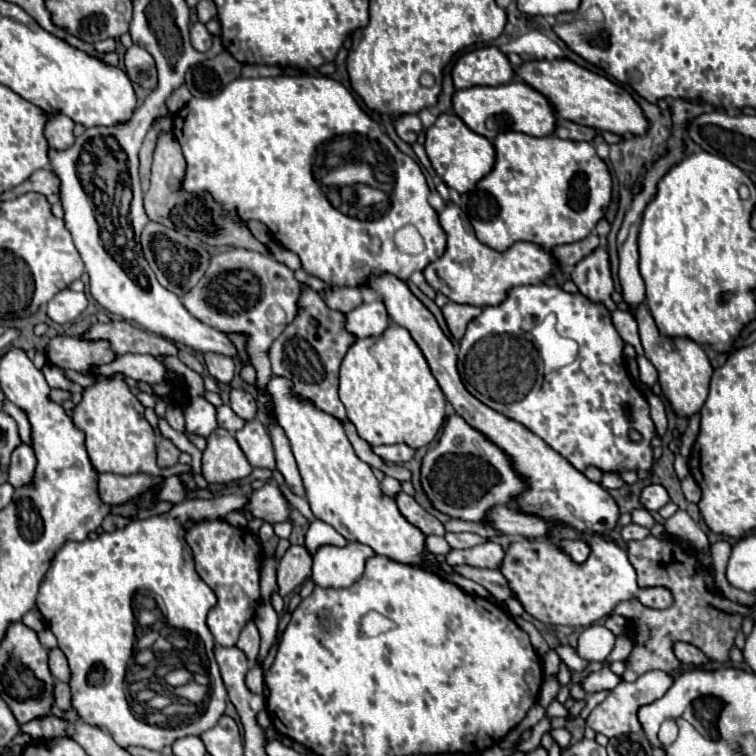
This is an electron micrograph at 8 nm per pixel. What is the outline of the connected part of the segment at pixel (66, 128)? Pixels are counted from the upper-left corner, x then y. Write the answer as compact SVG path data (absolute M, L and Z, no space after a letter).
M52 113L46 119L46 129L44 129L44 137L48 141L50 147L54 149L66 149L74 143L74 135L72 135L72 119L62 115L62 113Z

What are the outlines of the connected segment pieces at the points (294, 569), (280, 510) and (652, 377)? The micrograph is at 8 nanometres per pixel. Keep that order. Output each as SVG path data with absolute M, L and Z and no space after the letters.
M292 545L286 555L278 563L278 593L284 597L292 593L304 579L308 579L312 573L312 557L306 551L306 547Z
M266 483L266 487L250 493L248 509L254 517L266 521L266 523L280 523L288 521L292 517L292 507L278 485Z
M638 357L638 369L640 369L640 383L646 389L652 389L652 385L658 381L658 371L654 369L654 365L648 359Z

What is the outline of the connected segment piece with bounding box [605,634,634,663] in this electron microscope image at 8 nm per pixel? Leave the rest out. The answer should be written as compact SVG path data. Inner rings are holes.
M622 634L617 637L614 648L610 655L605 660L606 663L612 663L614 661L624 661L631 653L634 647L634 642L627 634Z

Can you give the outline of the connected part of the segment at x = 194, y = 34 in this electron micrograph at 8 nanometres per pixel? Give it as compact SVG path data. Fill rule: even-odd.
M196 21L196 23L190 27L190 41L192 41L194 49L200 51L200 53L204 53L204 51L208 51L208 49L212 47L212 35L210 35L210 31L206 29L206 25L200 23L200 21Z

